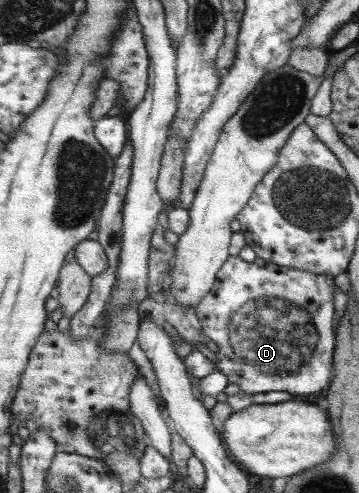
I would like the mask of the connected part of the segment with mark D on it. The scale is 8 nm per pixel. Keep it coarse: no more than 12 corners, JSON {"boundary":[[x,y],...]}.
{"boundary":[[236,256],[197,314],[215,372],[311,395],[333,280]]}

